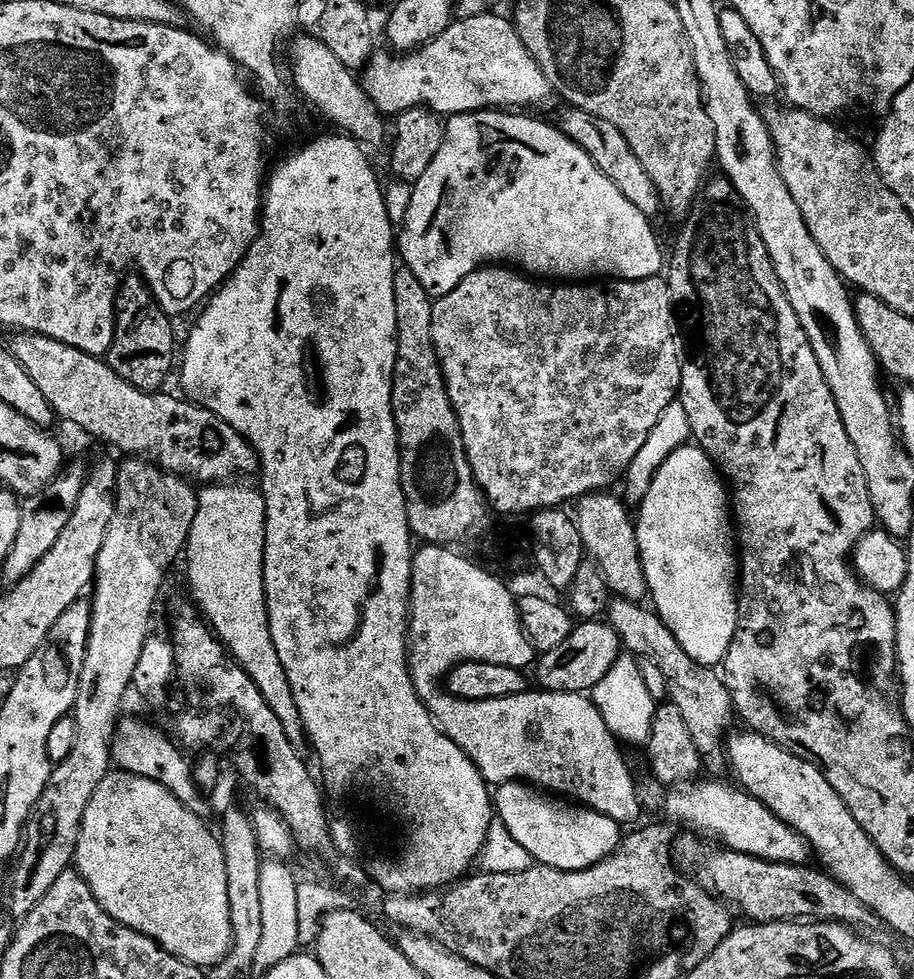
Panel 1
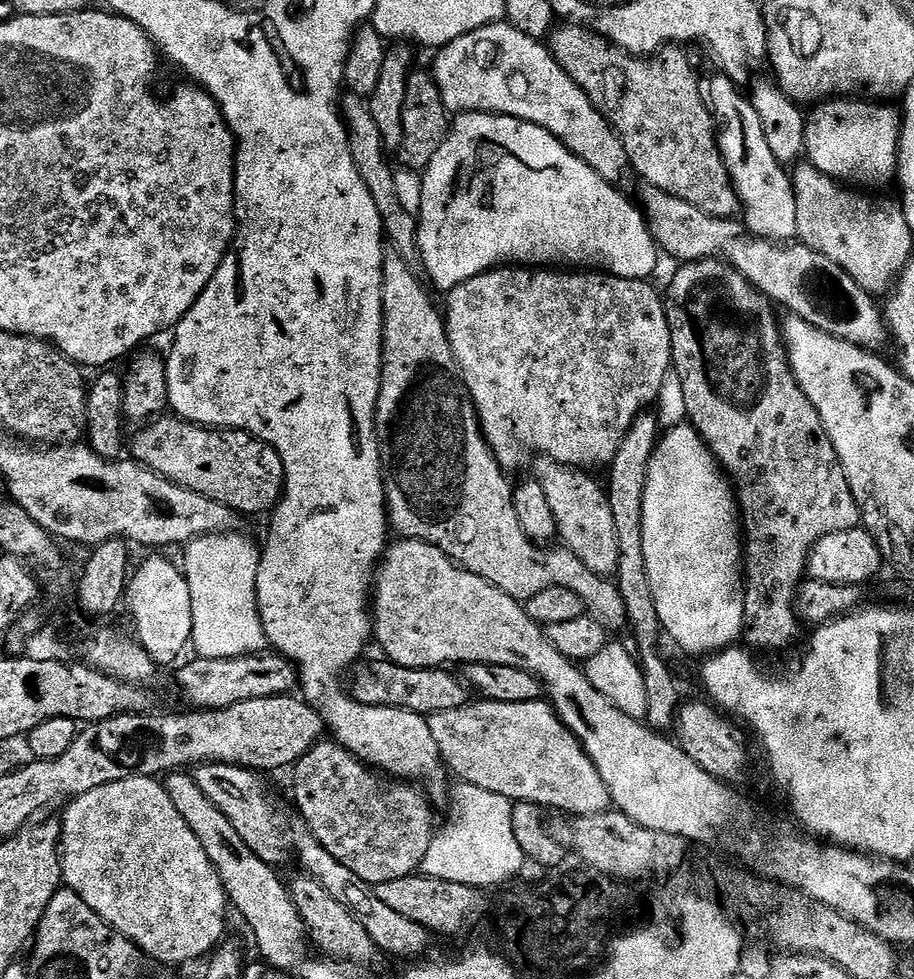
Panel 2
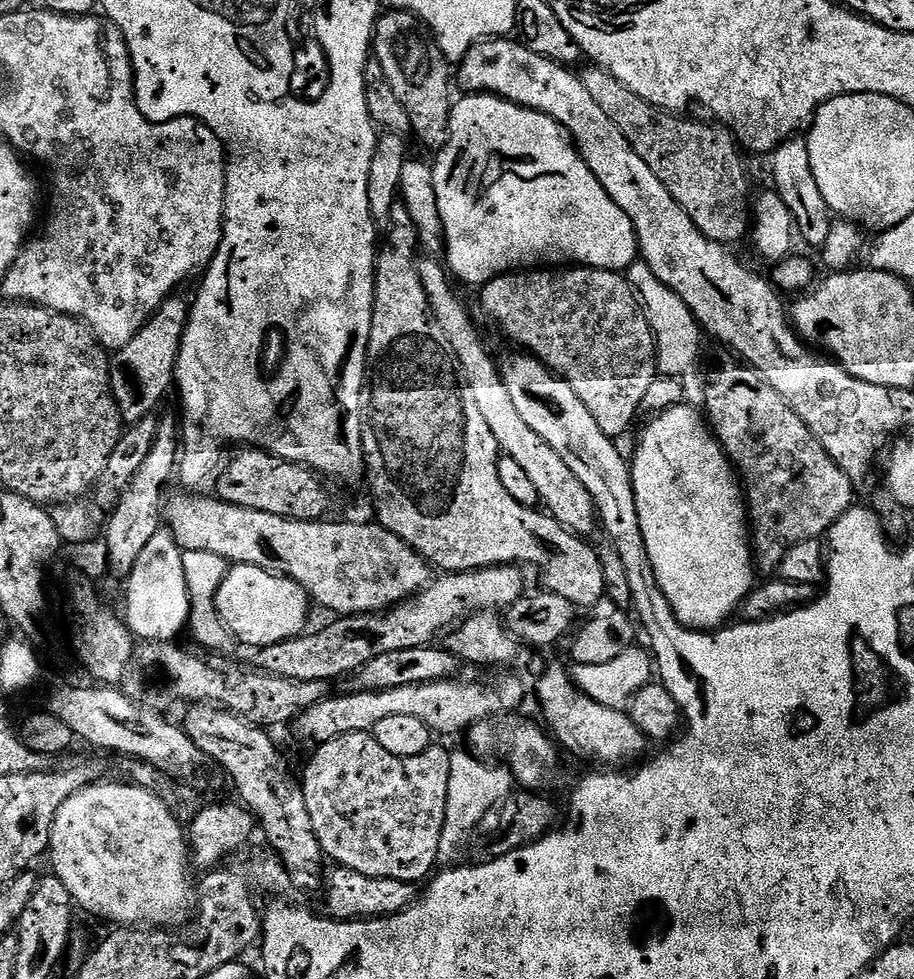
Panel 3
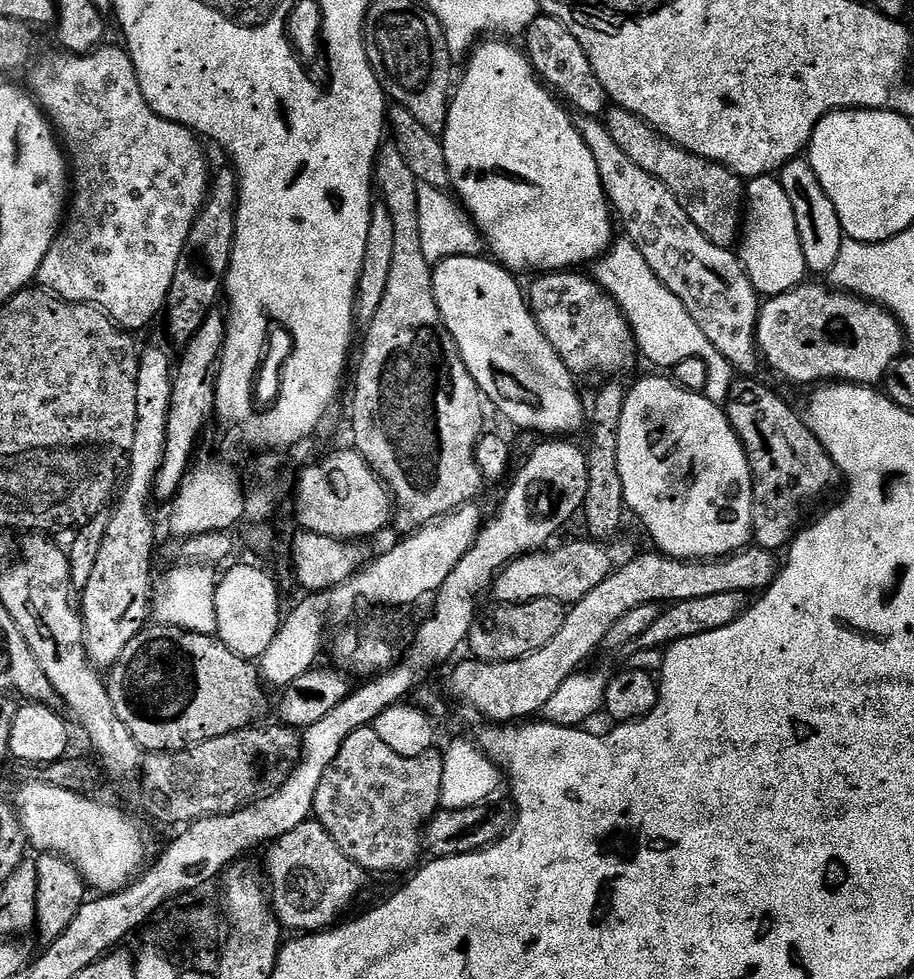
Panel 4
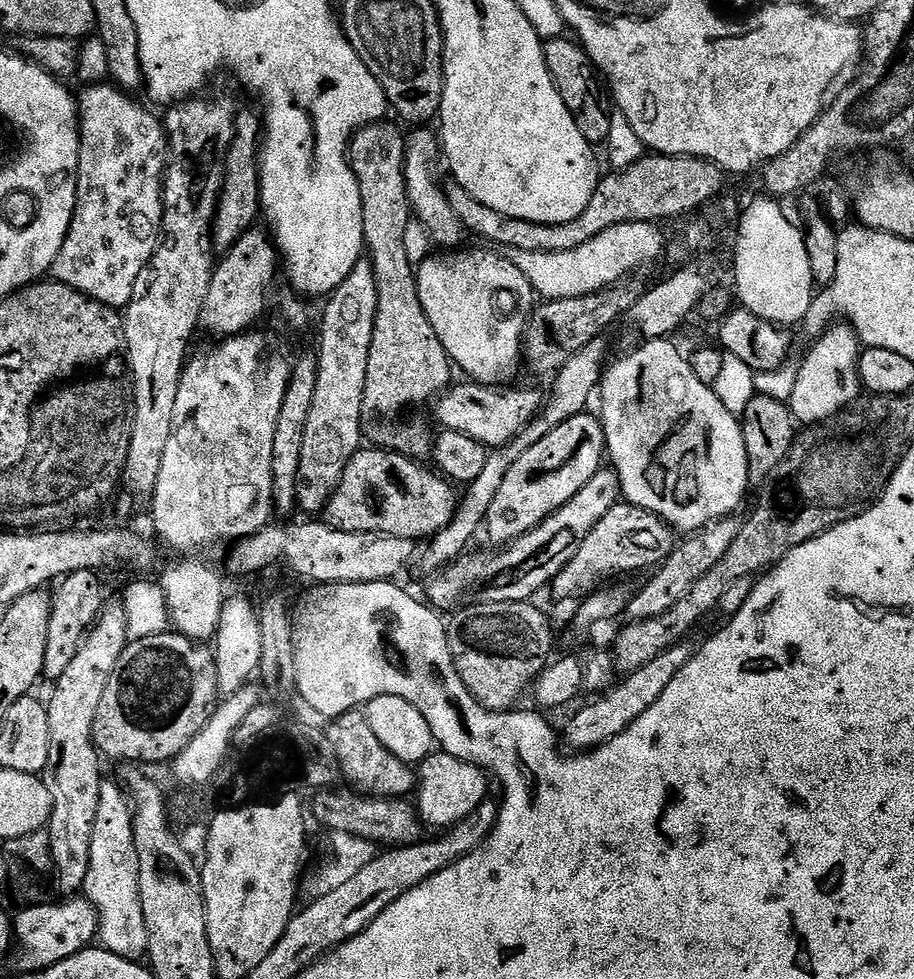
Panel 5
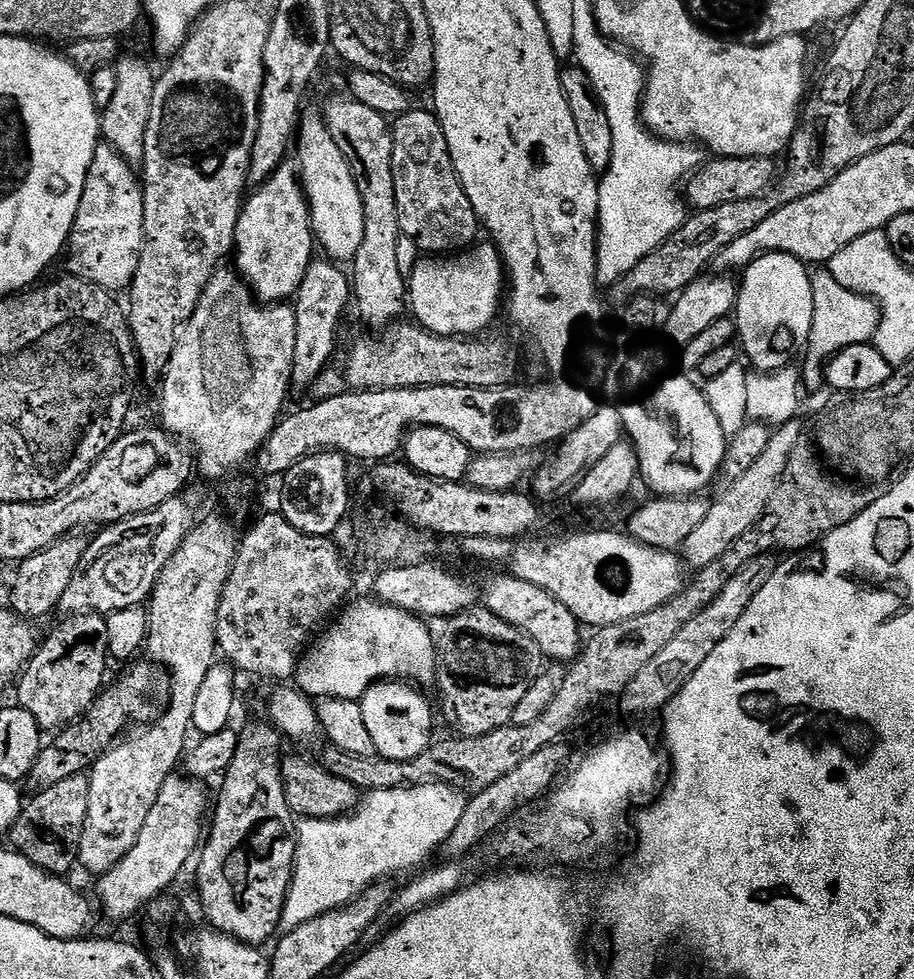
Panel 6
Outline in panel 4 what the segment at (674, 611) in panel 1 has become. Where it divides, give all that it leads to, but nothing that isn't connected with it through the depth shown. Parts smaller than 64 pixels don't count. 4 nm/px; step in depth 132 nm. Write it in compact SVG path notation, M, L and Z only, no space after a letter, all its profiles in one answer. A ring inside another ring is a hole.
M656 374L660 376L648 376L645 380L640 380L636 385L629 387L627 389L627 396L625 398L625 406L622 408L622 420L618 431L618 471L622 476L622 490L625 491L624 503L626 505L627 511L632 512L637 516L638 519L644 523L644 528L646 531L652 535L652 540L657 549L663 552L665 556L673 556L675 560L707 560L709 558L719 558L722 556L731 556L733 552L738 552L742 548L749 547L750 541L752 540L752 471L750 470L750 462L748 461L748 455L746 450L742 446L742 442L738 438L738 434L734 429L732 429L732 424L728 421L728 413L725 411L721 405L710 402L710 398L702 392L691 392L686 390L682 385L677 384L675 380L669 378L664 374Z

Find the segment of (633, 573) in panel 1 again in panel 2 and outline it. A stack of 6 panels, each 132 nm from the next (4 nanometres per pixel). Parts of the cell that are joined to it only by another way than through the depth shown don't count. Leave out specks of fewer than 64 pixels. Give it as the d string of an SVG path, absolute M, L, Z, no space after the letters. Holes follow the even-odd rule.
M537 459L535 468L534 478L542 486L554 513L559 543L569 548L574 558L579 558L589 570L594 570L594 574L605 578L615 577L618 570L618 534L605 485L592 477L595 475L570 468L556 460Z

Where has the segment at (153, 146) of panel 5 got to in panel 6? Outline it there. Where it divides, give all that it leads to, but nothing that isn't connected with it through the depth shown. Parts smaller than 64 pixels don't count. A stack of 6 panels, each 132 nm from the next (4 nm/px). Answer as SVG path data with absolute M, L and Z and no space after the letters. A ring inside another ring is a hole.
M101 143L94 154L94 162L90 166L88 177L84 183L84 193L78 206L78 214L74 218L72 232L68 235L66 245L67 271L80 280L88 280L110 293L120 294L123 288L124 291L131 289L143 249L144 186L141 177L138 175L137 169L125 161L112 148L111 144Z

